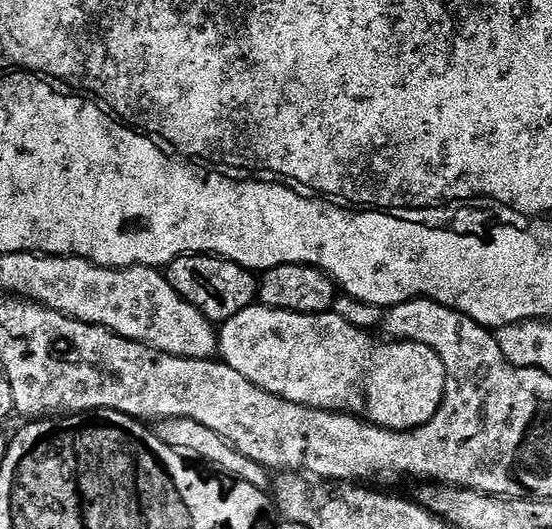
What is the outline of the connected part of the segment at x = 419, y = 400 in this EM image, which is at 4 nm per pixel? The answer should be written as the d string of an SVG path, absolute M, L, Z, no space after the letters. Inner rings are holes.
M254 303L245 310L241 310L241 314L237 314L233 318L222 321L219 333L219 350L218 355L221 357L222 363L229 365L233 370L237 370L237 374L245 374L245 378L249 378L249 382L253 382L258 388L264 388L269 394L285 398L289 402L297 402L305 404L310 408L330 408L332 410L346 410L348 413L355 414L362 406L365 411L366 419L372 424L380 424L383 428L392 428L394 432L410 432L412 428L420 428L425 422L429 422L429 418L433 418L433 414L437 414L437 410L443 401L443 391L445 390L445 366L441 362L441 358L433 349L424 344L418 344L412 340L391 340L380 338L378 335L370 336L363 328L358 328L351 320L346 320L343 316L338 316L338 311L329 312L290 312L289 310L277 310L276 308L267 308L264 304Z

